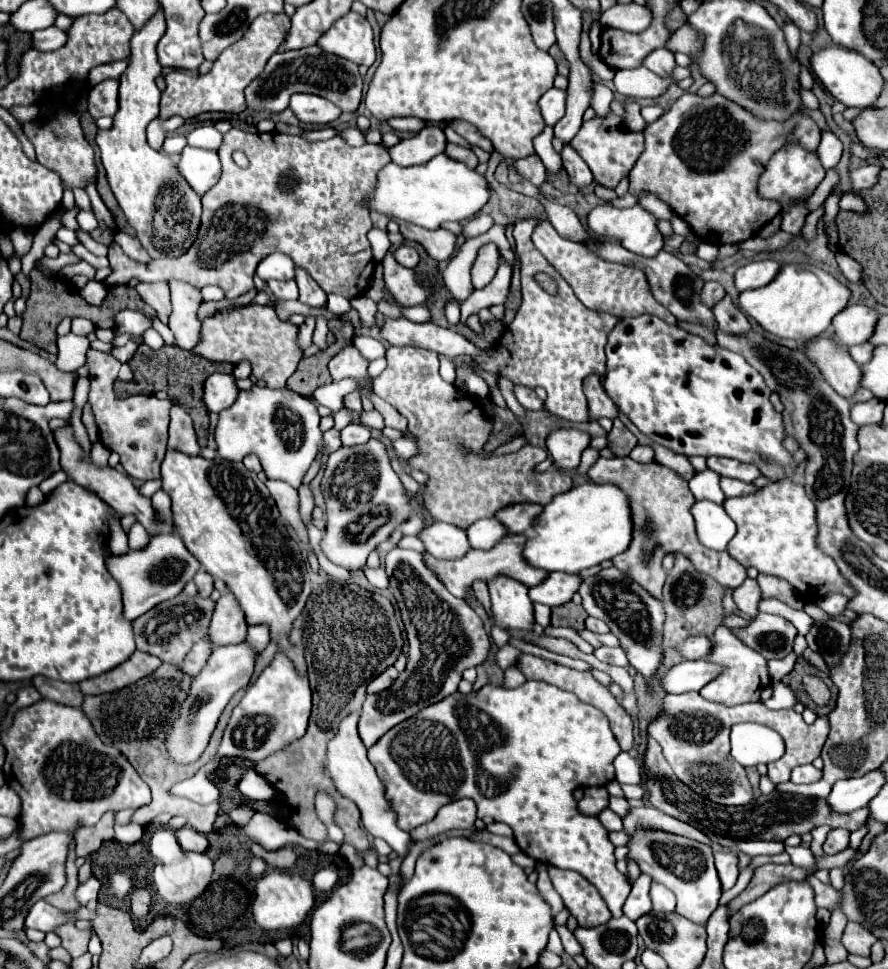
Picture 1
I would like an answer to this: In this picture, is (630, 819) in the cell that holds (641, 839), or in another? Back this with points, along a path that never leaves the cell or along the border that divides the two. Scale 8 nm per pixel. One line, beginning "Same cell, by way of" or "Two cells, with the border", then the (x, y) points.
Two cells, with the border (630, 834), (639, 825), (643, 825), (643, 827), (662, 829), (667, 833), (679, 834), (680, 836), (696, 840), (696, 842), (710, 845)

